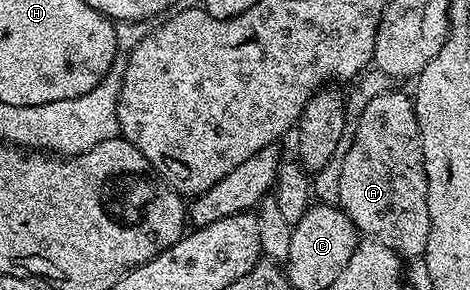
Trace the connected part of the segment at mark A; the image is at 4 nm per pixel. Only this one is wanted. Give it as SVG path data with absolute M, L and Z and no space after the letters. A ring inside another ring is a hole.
M399 90L378 95L366 106L353 131L355 137L341 169L338 207L367 240L389 246L401 258L422 257L431 219L414 99Z

